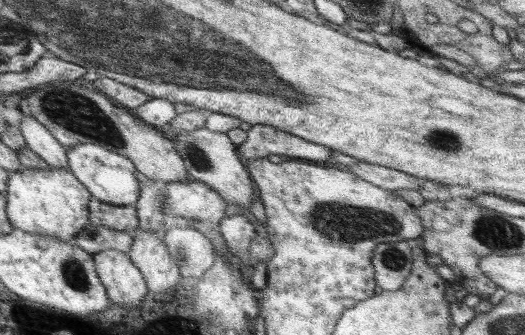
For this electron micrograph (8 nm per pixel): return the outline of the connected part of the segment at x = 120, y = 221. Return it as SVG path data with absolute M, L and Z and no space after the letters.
M94 196L89 202L89 222L122 231L133 231L139 226L135 205L112 205Z

